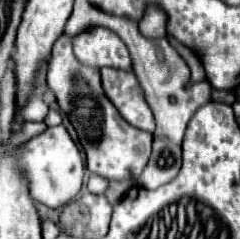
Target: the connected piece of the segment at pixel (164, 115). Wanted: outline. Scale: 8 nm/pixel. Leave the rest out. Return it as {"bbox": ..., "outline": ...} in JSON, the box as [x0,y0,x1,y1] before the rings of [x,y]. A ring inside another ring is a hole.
{"bbox":[104,18,212,190],"outline":[[[106,18],[104,26],[110,28],[112,32],[116,32],[124,40],[124,44],[128,46],[130,56],[132,56],[132,64],[134,64],[134,72],[138,76],[140,86],[144,88],[148,106],[152,108],[154,118],[156,118],[152,156],[138,178],[140,186],[144,186],[146,190],[156,190],[162,184],[168,184],[170,180],[174,180],[176,174],[180,172],[180,166],[182,166],[180,144],[184,138],[186,124],[190,122],[190,118],[194,116],[194,112],[200,106],[204,106],[212,100],[212,96],[210,96],[212,86],[206,80],[204,82],[190,82],[190,68],[186,66],[182,56],[170,46],[170,42],[166,38],[148,40],[140,34],[136,22],[126,20],[126,18]]]}

